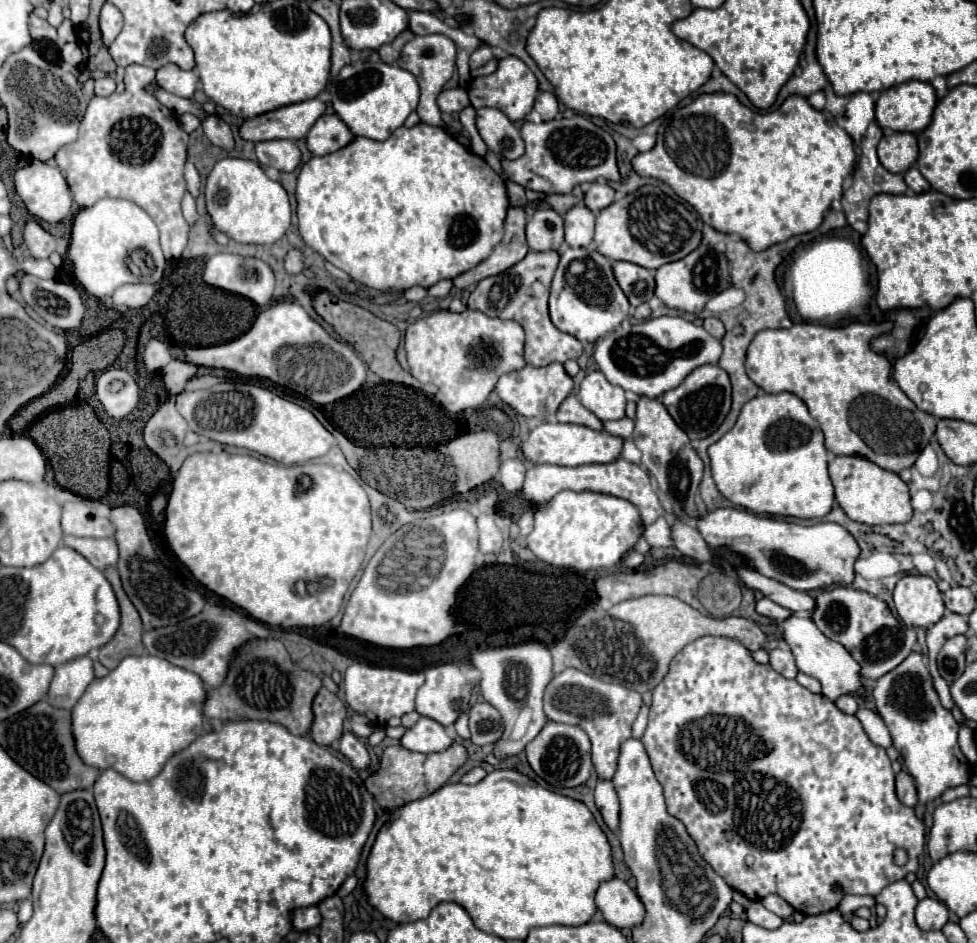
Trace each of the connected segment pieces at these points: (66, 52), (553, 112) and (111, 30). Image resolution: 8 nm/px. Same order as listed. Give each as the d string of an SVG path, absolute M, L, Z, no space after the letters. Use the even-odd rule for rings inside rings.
M76 42L64 44L64 48L62 48L62 60L68 62L70 66L78 66L80 60L82 60L82 50L80 50L80 46L78 46Z
M540 92L534 102L533 109L527 115L527 121L553 120L559 113L558 100L552 92Z
M106 2L100 12L100 32L102 32L102 42L106 48L114 42L120 30L122 30L122 14L118 12L114 4Z

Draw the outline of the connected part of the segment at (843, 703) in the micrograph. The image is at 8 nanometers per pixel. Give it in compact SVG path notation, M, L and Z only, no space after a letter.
M842 696L835 702L836 706L844 712L844 714L854 715L858 710L858 704L856 704L856 698L848 698L848 696Z

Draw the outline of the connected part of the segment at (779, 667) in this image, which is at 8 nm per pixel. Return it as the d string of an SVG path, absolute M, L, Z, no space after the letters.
M786 648L770 650L770 666L776 672L780 672L784 678L796 678L796 674L798 674L794 654L790 650L786 650Z

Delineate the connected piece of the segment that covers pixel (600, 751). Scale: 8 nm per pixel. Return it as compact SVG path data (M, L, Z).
M568 668L562 674L554 676L544 694L544 712L550 720L564 722L564 724L576 724L588 734L592 742L592 762L594 762L594 768L600 780L612 780L614 768L618 768L618 748L632 736L632 722L636 720L636 714L640 708L642 708L642 696L638 692L622 688L620 684L606 684L574 668Z

